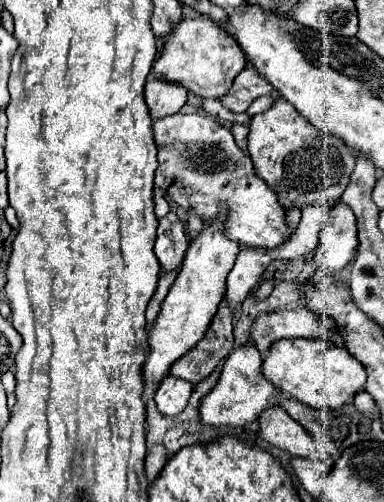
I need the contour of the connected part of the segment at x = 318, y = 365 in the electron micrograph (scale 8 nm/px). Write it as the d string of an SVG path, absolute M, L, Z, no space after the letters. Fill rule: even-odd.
M284 339L270 347L270 355L262 363L262 373L288 397L312 409L342 409L356 393L364 389L364 365L344 347L328 343L328 339Z

